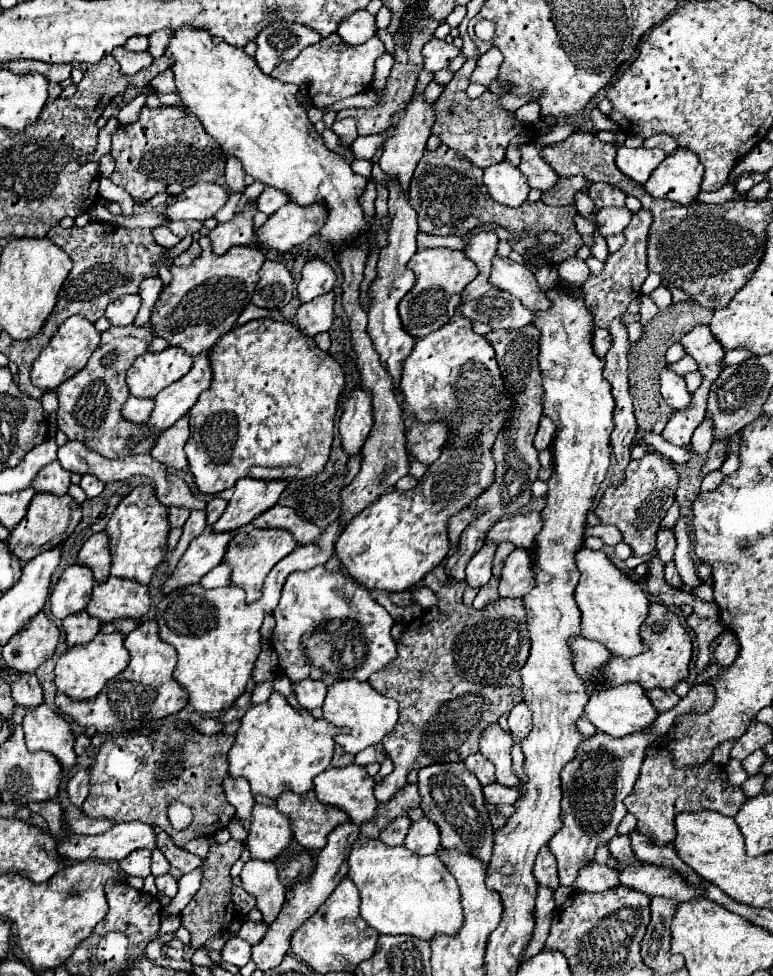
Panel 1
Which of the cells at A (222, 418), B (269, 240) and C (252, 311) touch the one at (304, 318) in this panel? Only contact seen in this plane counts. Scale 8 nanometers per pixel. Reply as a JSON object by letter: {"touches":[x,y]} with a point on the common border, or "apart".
{"A":{"touches":[301,332]},"B":"apart","C":"apart"}

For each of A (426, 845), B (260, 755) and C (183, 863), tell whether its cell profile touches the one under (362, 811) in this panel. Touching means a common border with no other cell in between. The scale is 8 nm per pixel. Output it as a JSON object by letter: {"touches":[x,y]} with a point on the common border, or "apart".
{"A":"apart","B":{"touches":[317,775]},"C":"apart"}

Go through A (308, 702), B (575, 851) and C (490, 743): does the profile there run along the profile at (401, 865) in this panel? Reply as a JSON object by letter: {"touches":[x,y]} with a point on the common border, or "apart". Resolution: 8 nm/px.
{"A":"apart","B":"apart","C":"apart"}

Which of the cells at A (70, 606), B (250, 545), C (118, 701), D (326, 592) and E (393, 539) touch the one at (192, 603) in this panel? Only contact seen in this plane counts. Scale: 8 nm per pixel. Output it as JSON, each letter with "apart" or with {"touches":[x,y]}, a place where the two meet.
{"A":"apart","B":{"touches":[263,580]},"C":{"touches":[176,660]},"D":{"touches":[287,578]},"E":{"touches":[337,539]}}

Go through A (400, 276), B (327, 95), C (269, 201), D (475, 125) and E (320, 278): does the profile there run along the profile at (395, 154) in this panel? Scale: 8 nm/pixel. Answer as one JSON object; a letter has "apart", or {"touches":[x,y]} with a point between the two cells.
{"A":{"touches":[399,184]},"B":"apart","C":"apart","D":{"touches":[434,117]},"E":"apart"}

